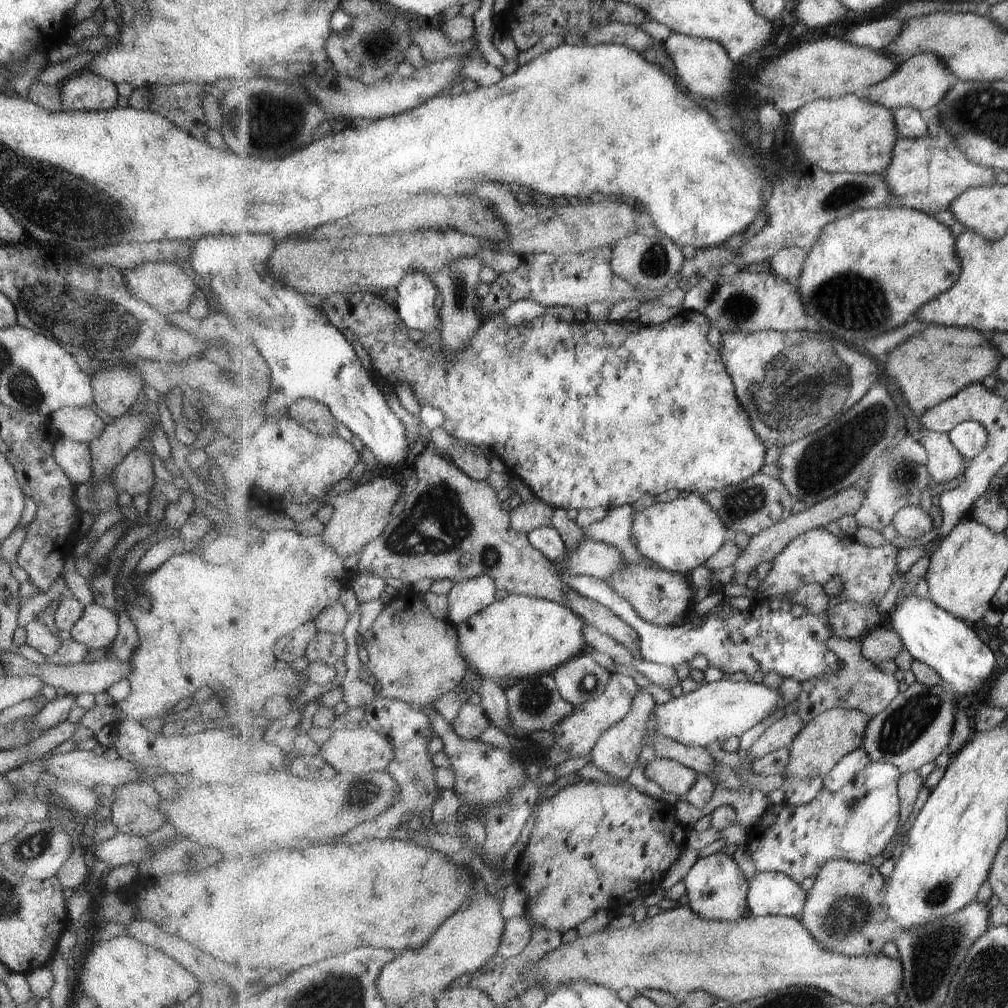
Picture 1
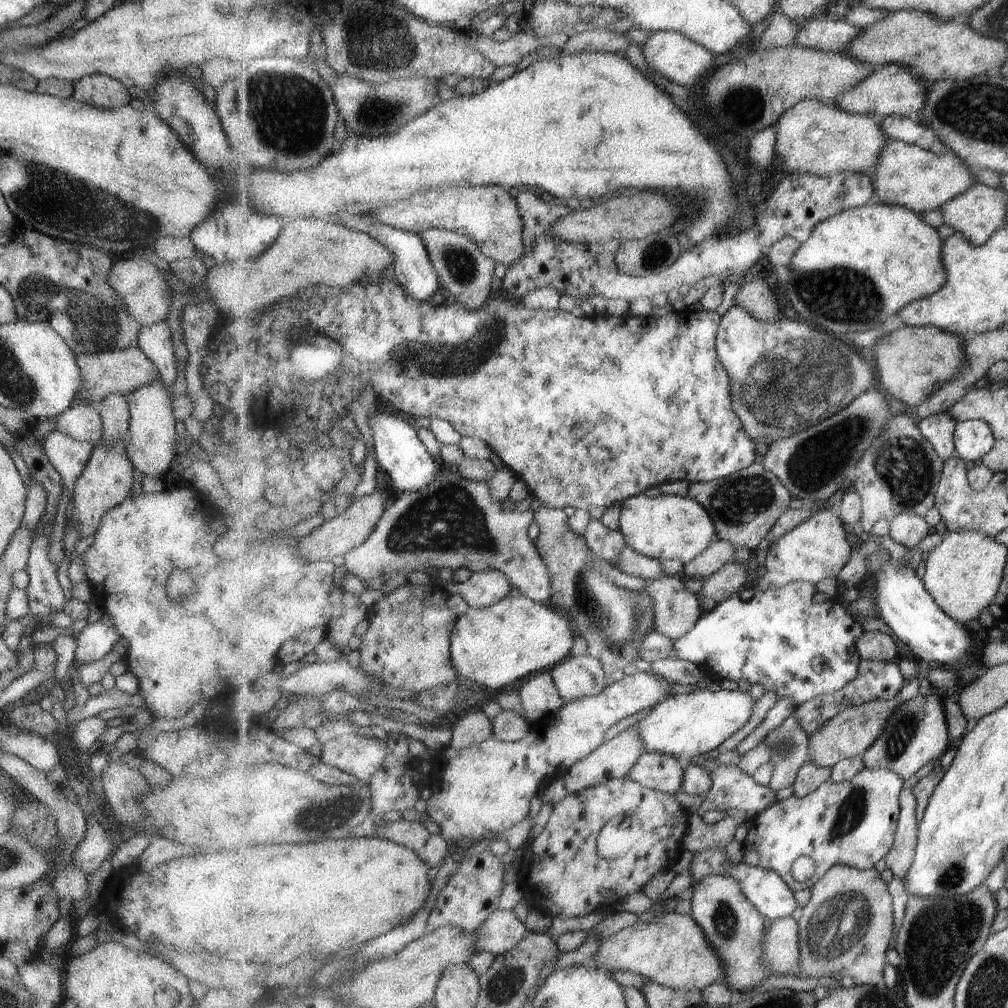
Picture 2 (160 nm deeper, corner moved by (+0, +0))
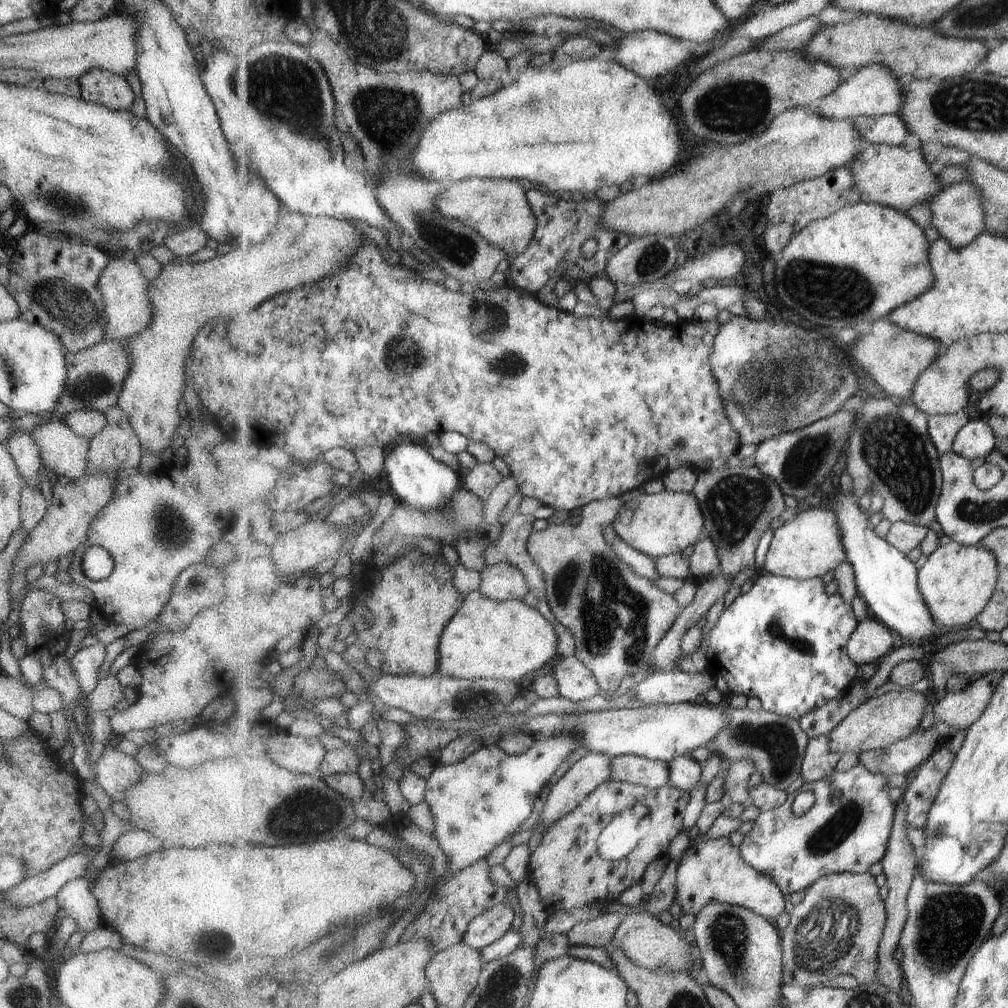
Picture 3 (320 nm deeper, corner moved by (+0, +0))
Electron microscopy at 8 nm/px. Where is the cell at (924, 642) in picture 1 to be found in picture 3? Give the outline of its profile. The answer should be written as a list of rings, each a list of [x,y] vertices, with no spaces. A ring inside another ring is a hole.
[[[841,492],[839,496],[835,496],[835,503],[831,509],[840,522],[847,562],[853,565],[858,594],[867,604],[870,615],[895,630],[905,640],[918,636],[918,644],[923,644],[930,640],[931,632],[937,628],[937,622],[921,596],[917,566],[886,537],[881,538],[875,532],[869,517],[857,503],[858,499],[859,494],[856,492]]]

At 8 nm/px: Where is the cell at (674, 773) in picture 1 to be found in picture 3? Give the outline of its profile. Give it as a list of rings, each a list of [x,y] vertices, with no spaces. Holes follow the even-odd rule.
[[[639,755],[613,757],[611,780],[625,781],[652,789],[672,785],[671,769],[665,761],[656,761]]]

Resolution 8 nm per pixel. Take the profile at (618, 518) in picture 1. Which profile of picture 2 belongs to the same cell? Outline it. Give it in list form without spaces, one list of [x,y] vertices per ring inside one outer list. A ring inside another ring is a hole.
[[[719,540],[713,542],[713,544],[709,546],[708,551],[703,552],[701,556],[695,560],[691,560],[691,562],[685,566],[683,566],[683,562],[679,562],[679,560],[659,560],[659,562],[661,562],[661,566],[663,566],[663,572],[665,572],[665,575],[684,575],[691,579],[704,578],[707,580],[713,574],[722,570],[729,562],[734,561],[734,558],[735,546],[733,546],[729,540]]]

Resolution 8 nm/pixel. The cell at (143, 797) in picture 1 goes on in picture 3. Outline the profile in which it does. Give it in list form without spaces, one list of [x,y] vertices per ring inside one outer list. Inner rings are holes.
[[[104,744],[101,755],[94,762],[94,781],[113,801],[124,803],[125,791],[139,780],[144,770],[135,757]]]

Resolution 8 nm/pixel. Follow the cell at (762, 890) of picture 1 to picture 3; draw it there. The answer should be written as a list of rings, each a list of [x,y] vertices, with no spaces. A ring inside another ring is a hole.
[[[729,837],[708,839],[690,845],[681,858],[676,902],[683,913],[697,917],[710,902],[720,902],[751,909],[772,922],[785,914],[788,897],[781,892],[777,882],[744,859],[740,847],[733,846]]]

